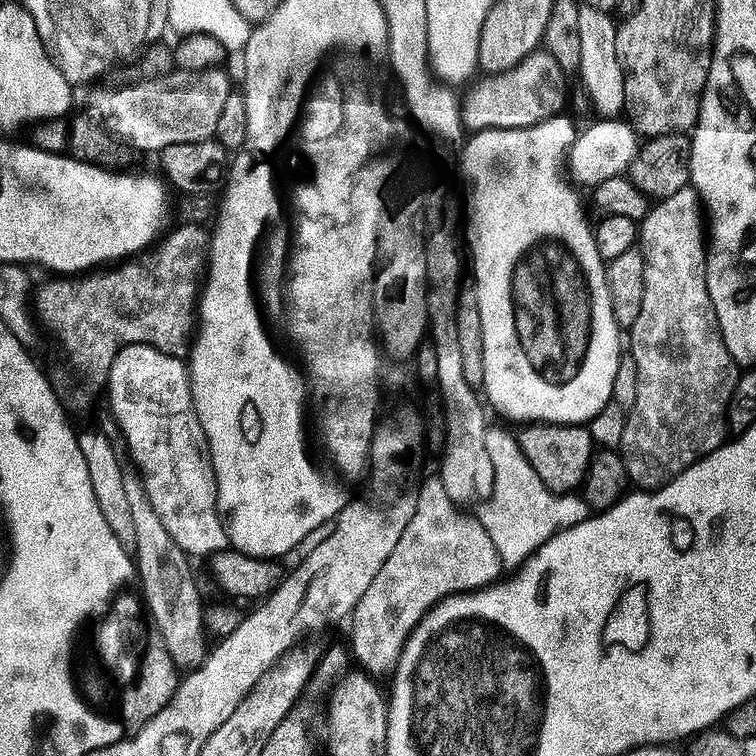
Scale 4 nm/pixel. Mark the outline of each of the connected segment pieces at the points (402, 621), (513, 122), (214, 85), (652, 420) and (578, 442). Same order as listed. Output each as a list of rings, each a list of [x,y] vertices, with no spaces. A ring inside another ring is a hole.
[[[438,478],[422,484],[418,510],[410,518],[402,542],[378,570],[378,578],[374,578],[350,617],[350,652],[362,660],[367,675],[381,678],[395,673],[406,642],[429,610],[451,596],[490,588],[501,579],[500,555],[494,550],[494,542],[490,542],[490,534],[486,534],[479,519],[471,520],[460,512],[463,511],[446,494],[446,486]]]
[[[546,51],[531,53],[518,66],[514,66],[514,70],[488,74],[483,78],[485,80],[477,79],[467,89],[469,92],[462,96],[464,126],[469,133],[532,128],[565,111],[568,76],[554,56]]]
[[[223,67],[210,68],[205,72],[173,70],[167,76],[155,80],[141,79],[140,84],[128,84],[125,88],[100,88],[92,96],[91,111],[113,136],[136,152],[159,154],[166,146],[178,146],[178,142],[206,142],[215,137],[226,98],[230,98],[234,91],[234,84],[224,71]]]
[[[689,186],[659,201],[639,229],[638,247],[646,262],[646,295],[642,297],[642,314],[638,314],[638,322],[630,329],[630,354],[638,366],[638,400],[627,417],[628,425],[618,451],[624,457],[629,481],[637,489],[655,490],[724,447],[730,436],[728,407],[736,393],[742,368],[730,350],[726,350],[714,302],[710,302],[706,212],[695,188]]]
[[[537,424],[524,426],[518,441],[520,450],[534,466],[534,474],[550,489],[551,492],[572,494],[583,485],[588,476],[592,457],[598,451],[596,440],[592,437],[592,428],[578,424]]]

